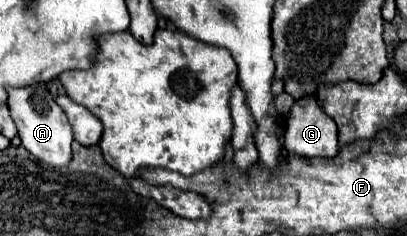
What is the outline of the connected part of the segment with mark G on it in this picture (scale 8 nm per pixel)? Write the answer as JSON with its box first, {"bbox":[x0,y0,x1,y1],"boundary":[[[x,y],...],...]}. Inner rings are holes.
{"bbox":[283,96,339,158],"boundary":[[[315,96],[295,100],[283,134],[289,154],[305,158],[333,158],[339,152],[337,124],[321,112]]]}

